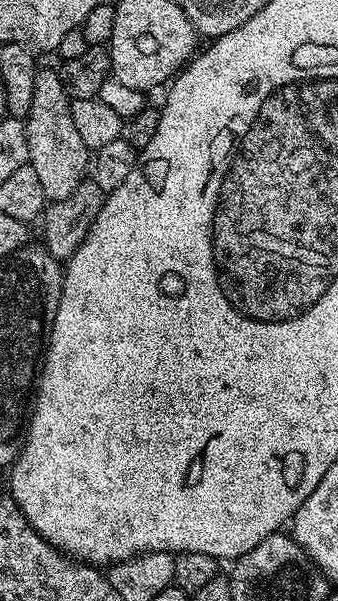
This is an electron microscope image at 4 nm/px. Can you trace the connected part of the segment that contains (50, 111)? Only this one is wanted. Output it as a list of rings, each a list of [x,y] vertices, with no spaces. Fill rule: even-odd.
[[[38,69],[35,76],[35,96],[31,96],[29,117],[24,119],[24,123],[29,149],[29,165],[33,167],[35,176],[39,176],[39,184],[43,184],[46,199],[58,202],[71,196],[71,192],[75,192],[75,188],[79,188],[90,173],[91,151],[83,144],[83,140],[79,140],[79,132],[75,129],[75,122],[71,120],[71,99],[56,69]]]

